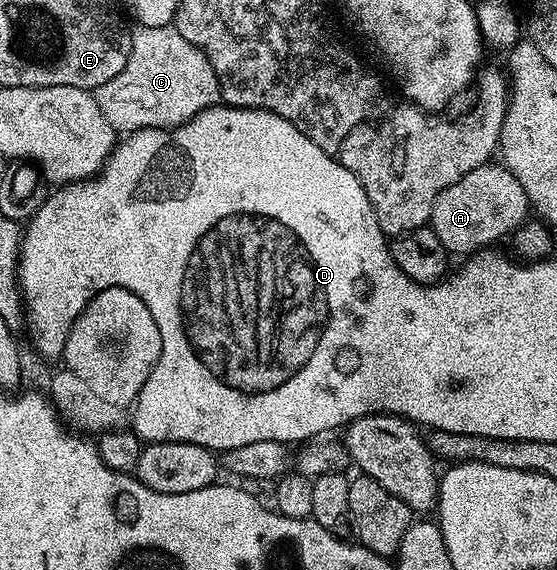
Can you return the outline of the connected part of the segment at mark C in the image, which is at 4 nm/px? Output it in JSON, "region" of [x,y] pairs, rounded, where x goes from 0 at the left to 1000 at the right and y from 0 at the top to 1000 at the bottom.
{"region":[[[246,46],[237,60],[228,116],[199,144],[185,144],[165,163],[205,232],[230,235],[259,225],[318,225],[397,175],[393,137],[386,137],[379,109],[314,46]]]}

